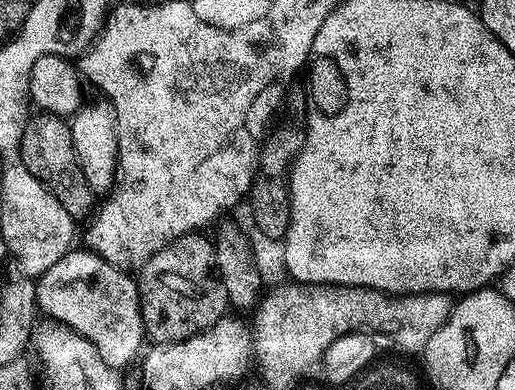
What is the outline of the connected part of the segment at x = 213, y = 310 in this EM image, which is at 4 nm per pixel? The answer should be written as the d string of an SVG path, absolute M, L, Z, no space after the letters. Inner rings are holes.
M199 231L169 241L138 268L140 323L152 344L173 344L197 336L225 319L228 295L214 271L214 244Z

